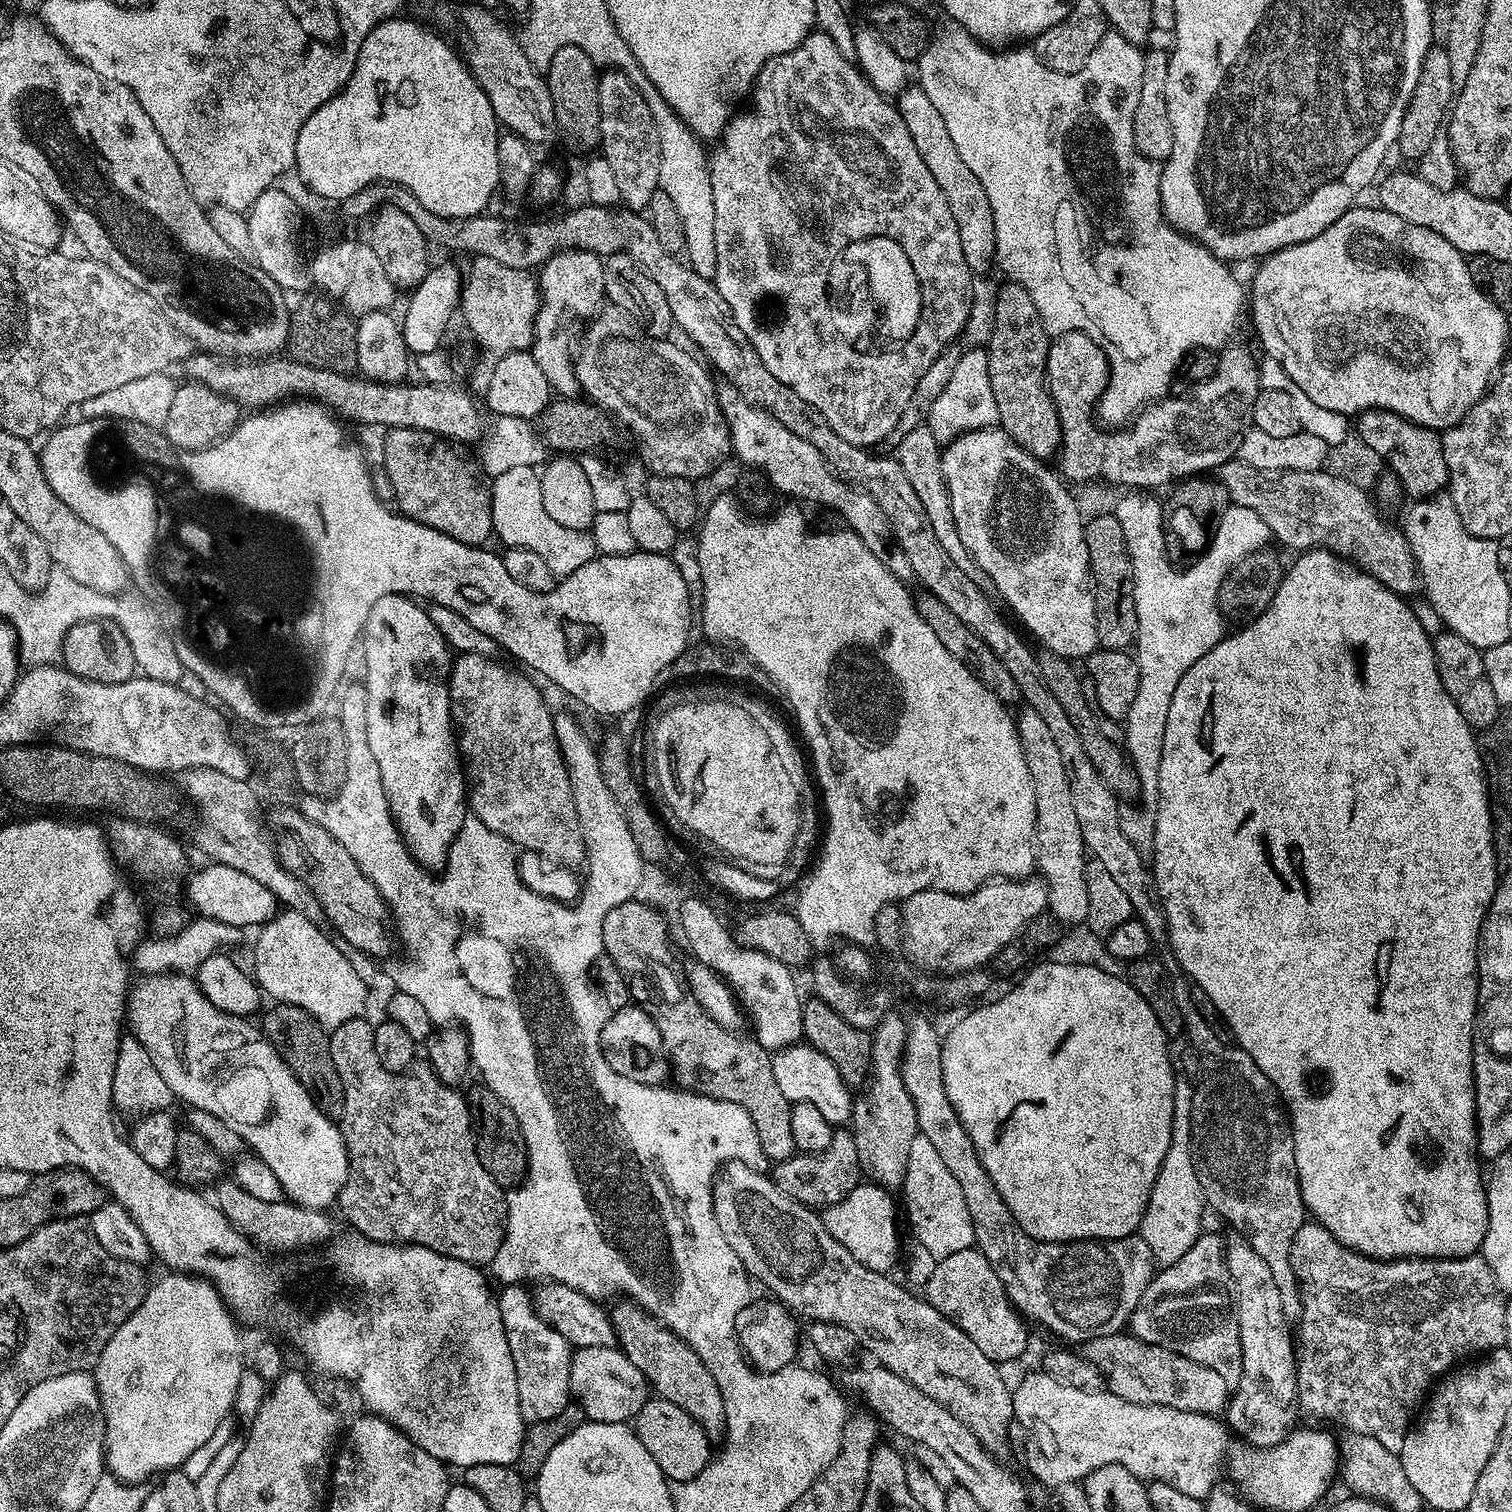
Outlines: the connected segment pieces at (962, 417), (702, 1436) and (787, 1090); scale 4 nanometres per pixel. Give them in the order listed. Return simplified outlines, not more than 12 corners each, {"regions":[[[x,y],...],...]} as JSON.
{"regions":[[[968,348],[926,425],[938,444],[999,425],[988,353]],[[650,1398],[636,1437],[669,1481],[713,1459],[710,1437],[674,1402]],[[801,1042],[772,1056],[792,1104],[826,1122],[851,1121],[853,1093],[834,1062]]]}

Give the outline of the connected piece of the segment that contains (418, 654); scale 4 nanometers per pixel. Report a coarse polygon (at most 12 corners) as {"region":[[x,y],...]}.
{"region":[[427,611],[366,618],[366,739],[408,853],[443,869],[466,777]]}

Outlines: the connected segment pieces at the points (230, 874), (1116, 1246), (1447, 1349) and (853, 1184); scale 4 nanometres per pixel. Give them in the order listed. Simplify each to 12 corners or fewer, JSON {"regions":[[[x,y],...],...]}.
{"regions":[[[212,862],[188,880],[201,917],[232,928],[277,915],[262,882]],[[909,1019],[900,1073],[962,1186],[975,1247],[1064,1340],[1121,1331],[1157,1271],[1139,1234],[1046,1242],[1018,1226]],[[1294,1234],[1303,1411],[1400,1453],[1430,1389],[1505,1347],[1480,1254]],[[851,1131],[821,1153],[793,1154],[770,1175],[813,1210],[862,1182]]]}

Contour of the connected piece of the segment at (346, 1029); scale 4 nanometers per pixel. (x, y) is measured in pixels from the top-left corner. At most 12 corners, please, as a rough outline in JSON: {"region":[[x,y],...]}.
{"region":[[363,1015],[330,1032],[341,1214],[368,1240],[491,1265],[505,1189],[408,1152],[402,1074]]}

